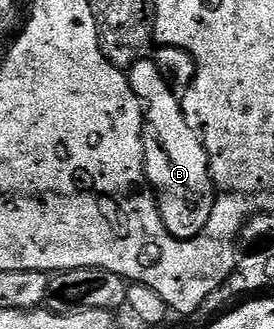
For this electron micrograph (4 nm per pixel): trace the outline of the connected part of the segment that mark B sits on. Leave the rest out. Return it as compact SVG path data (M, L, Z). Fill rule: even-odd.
M150 100L145 111L145 174L157 196L161 219L177 238L194 238L215 218L215 187L200 136L187 124L185 110L168 100Z

